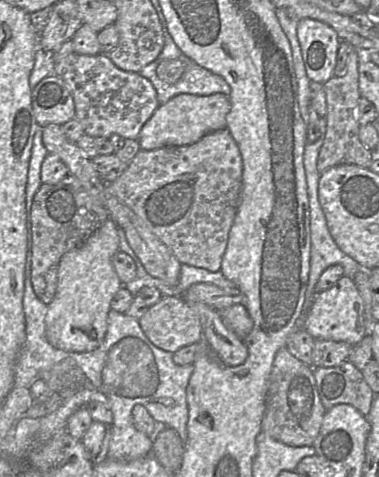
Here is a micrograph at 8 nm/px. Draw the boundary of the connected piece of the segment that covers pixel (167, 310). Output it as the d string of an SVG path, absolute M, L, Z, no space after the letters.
M162 296L138 321L152 344L172 354L203 338L199 317L182 297Z

